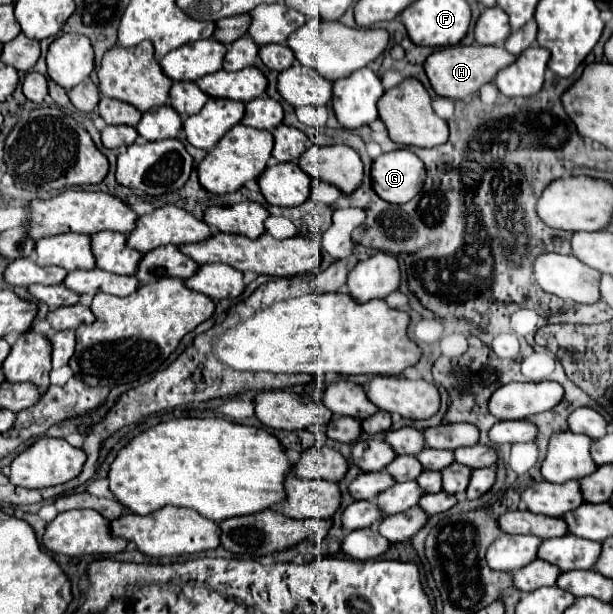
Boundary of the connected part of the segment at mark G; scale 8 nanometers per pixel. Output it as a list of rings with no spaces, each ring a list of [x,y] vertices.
[[[409,149],[383,153],[373,161],[371,183],[383,201],[403,205],[421,193],[425,183],[425,165]]]

